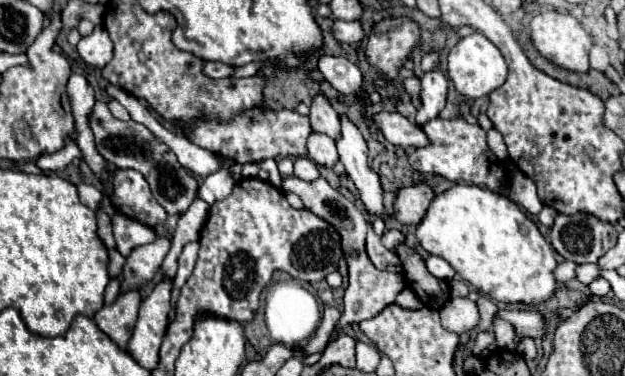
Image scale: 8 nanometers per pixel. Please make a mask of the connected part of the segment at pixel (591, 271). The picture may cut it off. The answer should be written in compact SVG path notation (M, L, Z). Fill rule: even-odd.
M579 265L575 271L577 271L577 279L587 285L587 283L591 283L599 275L601 269L595 267L595 265Z

